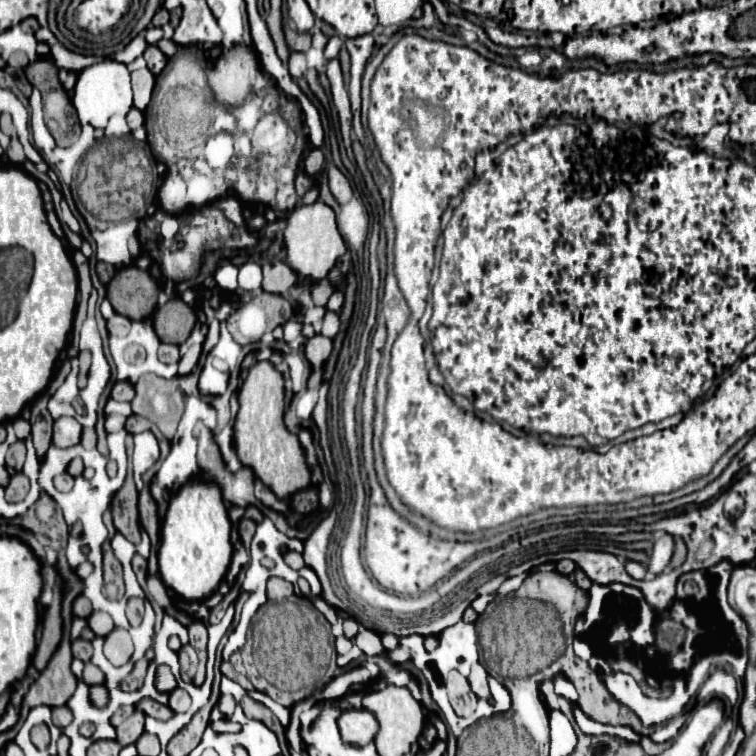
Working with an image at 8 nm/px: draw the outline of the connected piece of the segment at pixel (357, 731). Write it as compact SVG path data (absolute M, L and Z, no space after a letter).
M345 710L337 720L341 738L351 746L365 746L377 734L377 718L367 710Z

